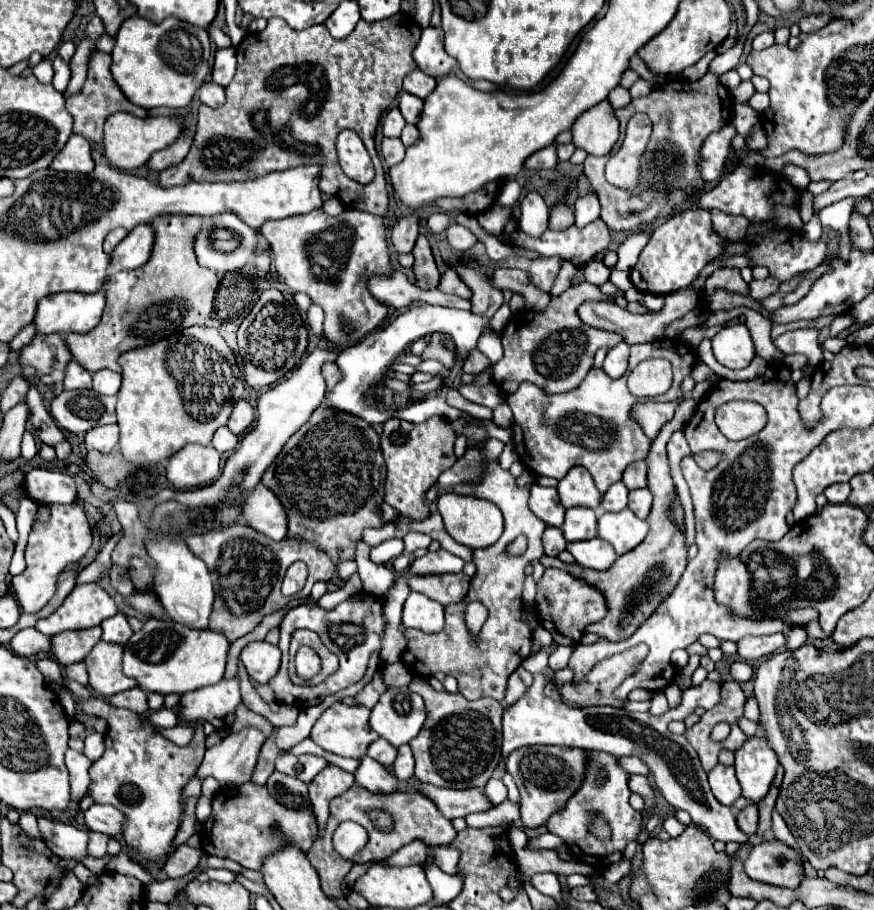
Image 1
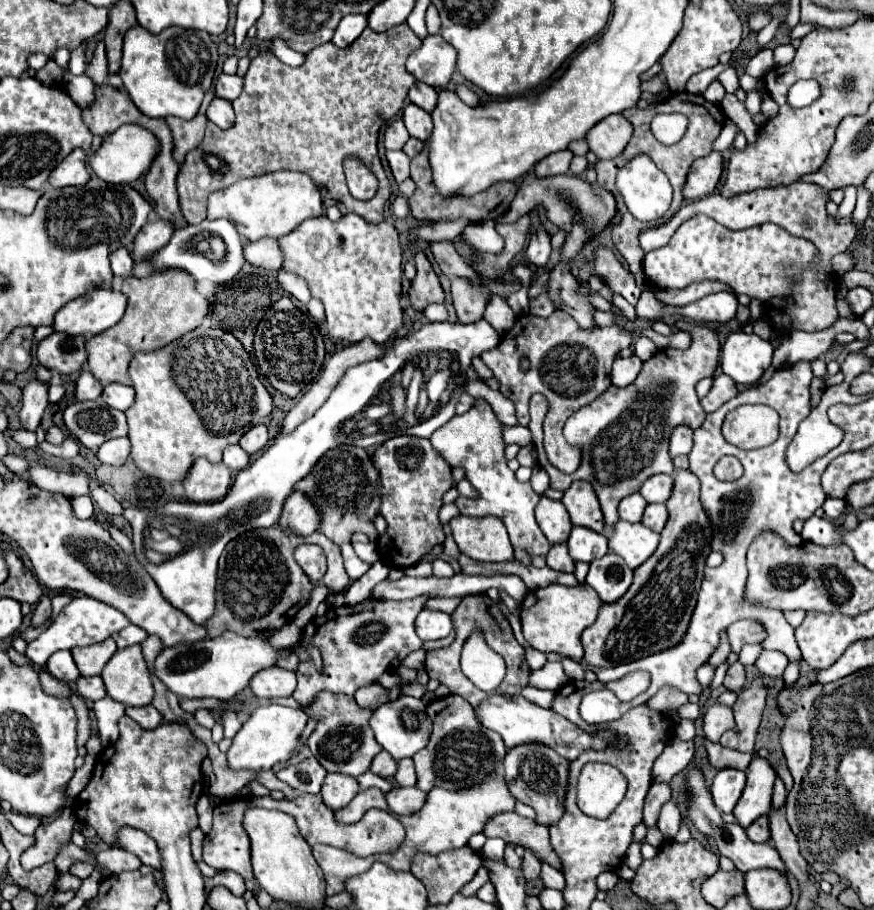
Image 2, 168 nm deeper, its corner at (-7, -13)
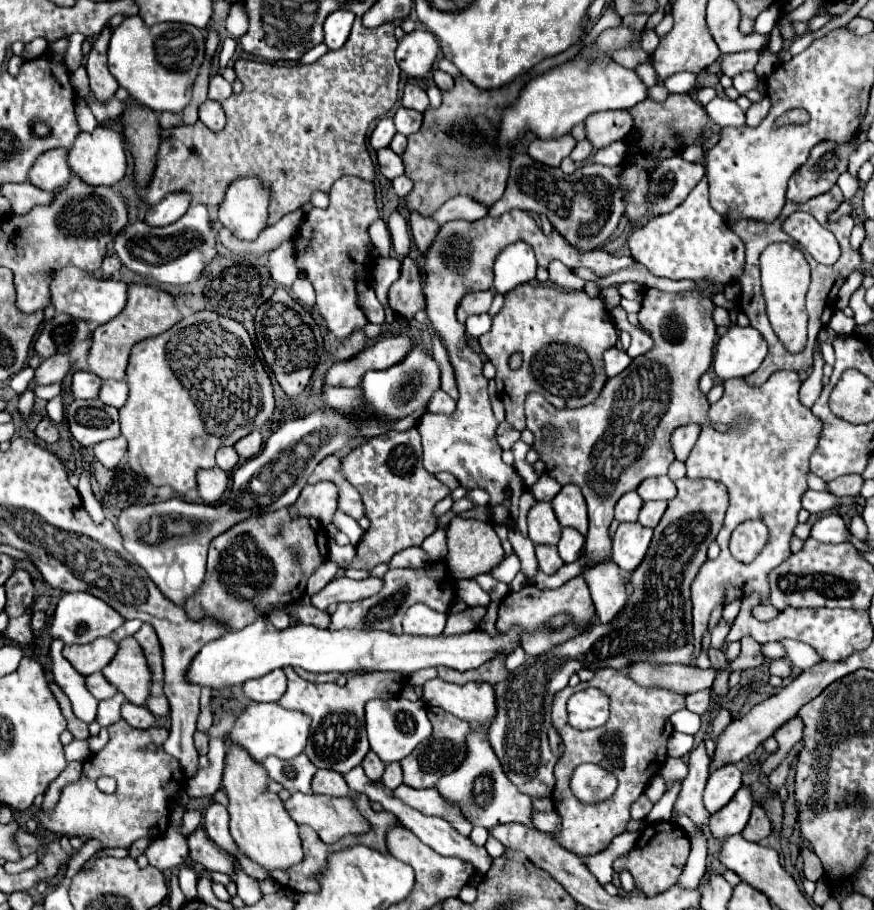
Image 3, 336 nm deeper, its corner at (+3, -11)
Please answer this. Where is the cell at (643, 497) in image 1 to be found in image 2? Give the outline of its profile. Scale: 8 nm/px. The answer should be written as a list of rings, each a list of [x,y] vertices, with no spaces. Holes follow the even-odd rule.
[[[647,504],[641,522],[647,528],[651,528],[653,532],[661,532],[665,522],[667,522],[667,508],[665,508],[665,504]]]

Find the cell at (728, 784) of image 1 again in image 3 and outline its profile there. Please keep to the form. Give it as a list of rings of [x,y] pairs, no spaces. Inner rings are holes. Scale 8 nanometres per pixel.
[[[727,764],[717,768],[709,774],[705,792],[703,792],[703,804],[709,814],[715,814],[721,810],[741,788],[741,770],[735,764]]]

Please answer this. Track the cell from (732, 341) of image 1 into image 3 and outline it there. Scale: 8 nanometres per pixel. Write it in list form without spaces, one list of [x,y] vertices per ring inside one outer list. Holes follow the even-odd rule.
[[[731,326],[717,342],[713,370],[721,380],[753,374],[767,356],[767,342],[753,326]]]

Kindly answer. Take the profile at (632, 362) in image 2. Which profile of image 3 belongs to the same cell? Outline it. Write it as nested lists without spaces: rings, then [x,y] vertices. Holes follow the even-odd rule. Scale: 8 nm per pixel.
[[[619,346],[615,348],[609,348],[605,354],[603,354],[603,362],[605,362],[605,372],[609,378],[617,376],[619,372],[623,372],[629,364],[631,364],[631,358],[627,356],[625,350],[621,350]]]

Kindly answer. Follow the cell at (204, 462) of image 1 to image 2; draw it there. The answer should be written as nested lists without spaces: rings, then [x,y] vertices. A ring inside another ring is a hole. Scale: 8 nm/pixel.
[[[197,458],[183,480],[185,498],[189,502],[215,502],[227,494],[227,482],[231,486],[231,470],[225,464],[211,464],[207,458]]]

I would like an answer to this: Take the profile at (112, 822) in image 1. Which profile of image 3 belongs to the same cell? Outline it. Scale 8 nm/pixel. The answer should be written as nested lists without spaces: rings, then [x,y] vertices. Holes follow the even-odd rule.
[[[181,806],[171,810],[171,824],[173,826],[169,826],[169,830],[145,850],[149,864],[161,872],[177,868],[187,860],[187,838],[179,832],[181,816],[183,816]]]

